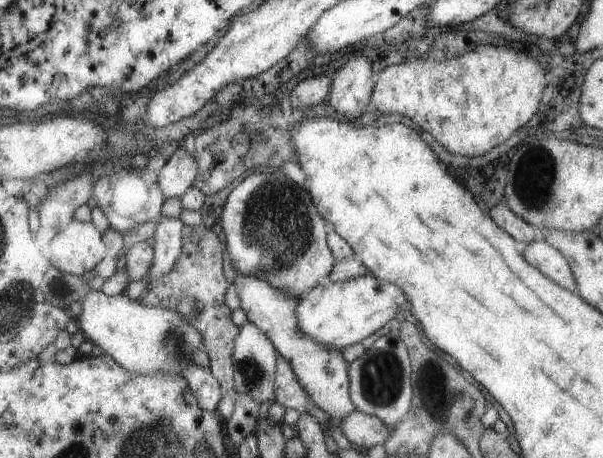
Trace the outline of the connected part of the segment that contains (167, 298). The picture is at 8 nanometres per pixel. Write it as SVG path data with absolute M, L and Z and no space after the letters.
M203 223L194 227L185 225L184 236L184 251L174 269L155 281L152 289L140 299L139 303L172 309L180 313L184 319L192 321L192 325L196 325L205 334L204 349L212 359L210 369L220 381L222 389L222 400L216 413L228 421L234 415L239 399L234 381L233 352L241 327L234 325L232 309L226 305L226 293L230 284L224 275L224 261L222 261L224 243L220 243L216 235L211 233L209 226Z

